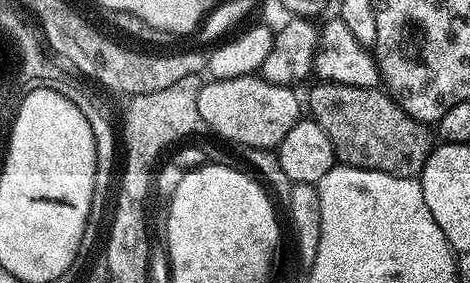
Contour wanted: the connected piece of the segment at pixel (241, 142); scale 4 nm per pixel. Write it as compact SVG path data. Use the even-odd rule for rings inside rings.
M263 76L207 80L200 85L197 96L199 121L208 131L220 134L227 142L236 142L242 148L271 150L301 121L301 98L290 85L268 82Z

